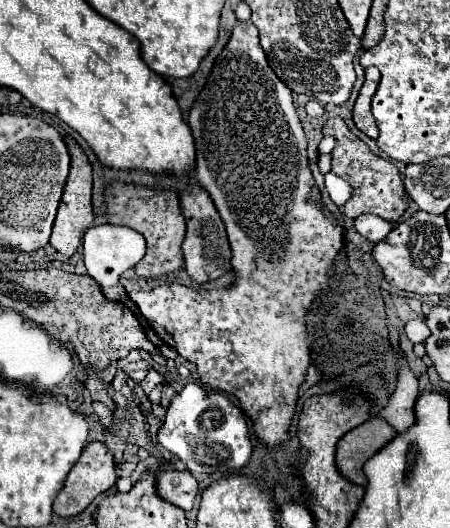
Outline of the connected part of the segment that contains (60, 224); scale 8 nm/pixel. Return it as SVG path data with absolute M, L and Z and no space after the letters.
M65 137L65 143L67 143L69 153L71 153L71 171L69 171L69 179L67 179L67 185L65 185L65 193L63 193L61 205L59 205L55 227L53 227L53 233L51 233L51 245L61 255L73 257L77 247L79 247L79 243L81 243L83 231L87 231L93 225L93 207L91 207L93 177L91 177L89 159L87 159L85 151L77 145L77 141L71 139L71 137Z

